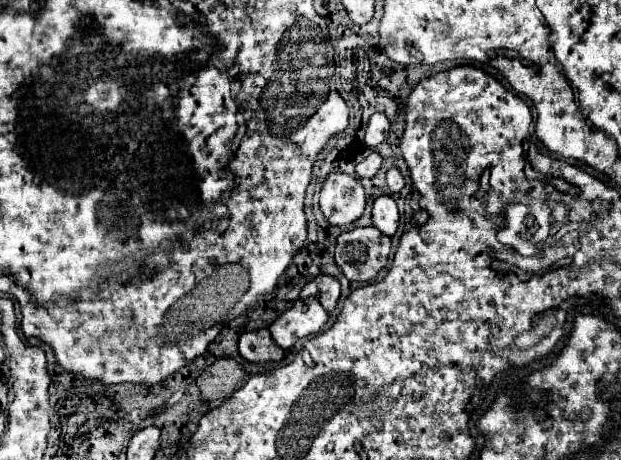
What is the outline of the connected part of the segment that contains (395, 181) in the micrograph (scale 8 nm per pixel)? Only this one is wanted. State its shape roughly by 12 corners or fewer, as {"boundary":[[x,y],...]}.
{"boundary":[[398,168],[386,172],[386,184],[390,192],[404,188],[404,178]]}

